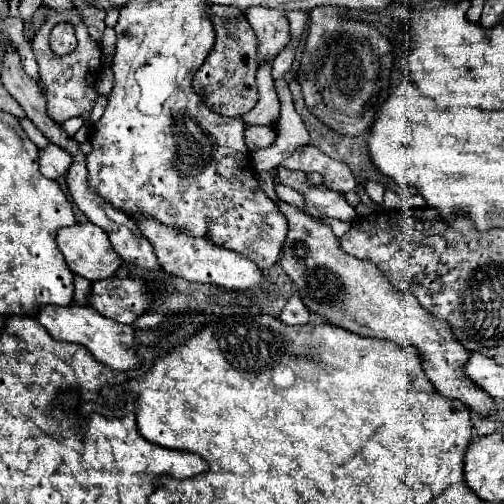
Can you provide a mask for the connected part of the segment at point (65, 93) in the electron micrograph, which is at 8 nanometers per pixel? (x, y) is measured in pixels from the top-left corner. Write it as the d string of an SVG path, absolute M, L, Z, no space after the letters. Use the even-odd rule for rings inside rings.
M41 4L37 10L45 12L45 22L43 26L37 30L35 34L35 40L31 42L33 46L33 54L35 54L35 60L39 64L39 82L41 82L41 92L47 100L47 114L59 124L59 122L65 122L67 118L73 118L73 116L83 116L83 114L89 114L93 110L93 104L97 100L97 90L95 90L95 80L99 76L99 64L101 58L103 58L103 52L101 52L101 44L97 40L93 40L85 28L85 22L79 14L77 8L69 8L69 10L53 10L45 4ZM59 22L71 22L75 26L75 36L77 36L77 48L73 52L69 52L67 56L57 56L51 48L49 48L49 34L53 30L55 24Z

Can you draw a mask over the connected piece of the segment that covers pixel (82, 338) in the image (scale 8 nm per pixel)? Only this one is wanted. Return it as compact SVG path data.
M41 306L39 312L35 314L35 320L47 328L47 332L65 342L75 342L85 346L93 358L113 370L131 370L139 366L139 358L133 350L133 326L127 324L117 324L89 306Z

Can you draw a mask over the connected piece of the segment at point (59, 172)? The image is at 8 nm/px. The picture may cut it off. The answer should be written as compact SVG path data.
M49 144L45 150L39 152L39 170L47 178L57 180L57 178L65 176L69 172L71 164L73 164L73 158L55 144Z

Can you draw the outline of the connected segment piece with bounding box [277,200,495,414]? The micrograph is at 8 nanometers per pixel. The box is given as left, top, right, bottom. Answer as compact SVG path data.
M279 200L277 206L289 222L289 232L279 264L293 280L303 304L311 312L361 336L377 336L383 340L393 340L401 346L415 346L427 378L441 394L445 394L445 398L461 400L465 406L479 414L491 414L495 410L493 398L489 398L479 386L473 386L473 382L461 374L461 362L469 356L469 352L457 342L445 320L425 312L425 308L411 294L397 290L375 264L357 260L355 256L343 252L329 224L315 220L285 200Z

